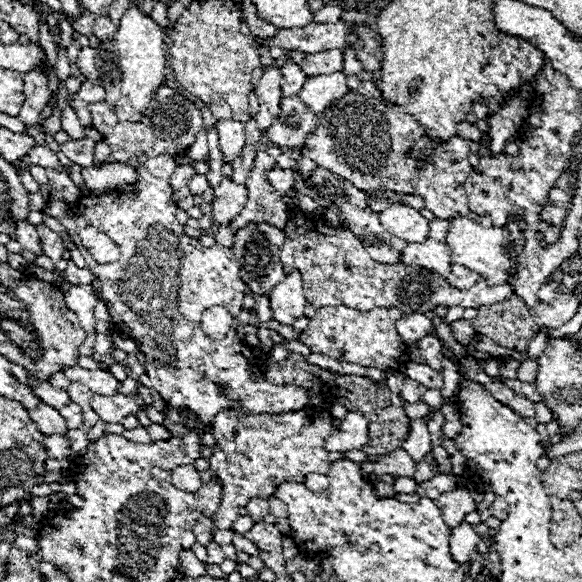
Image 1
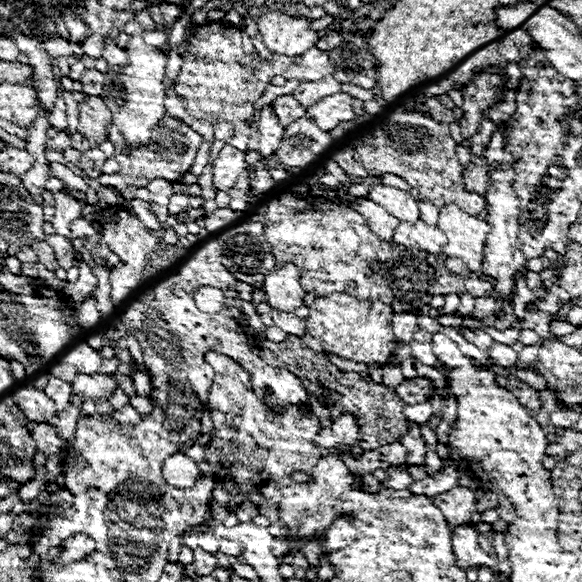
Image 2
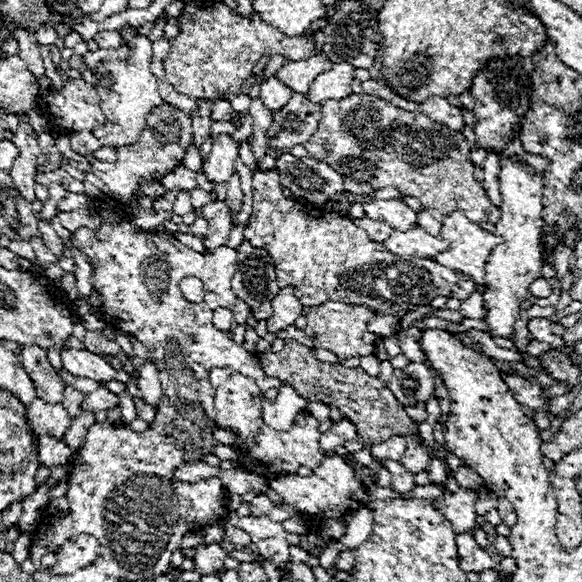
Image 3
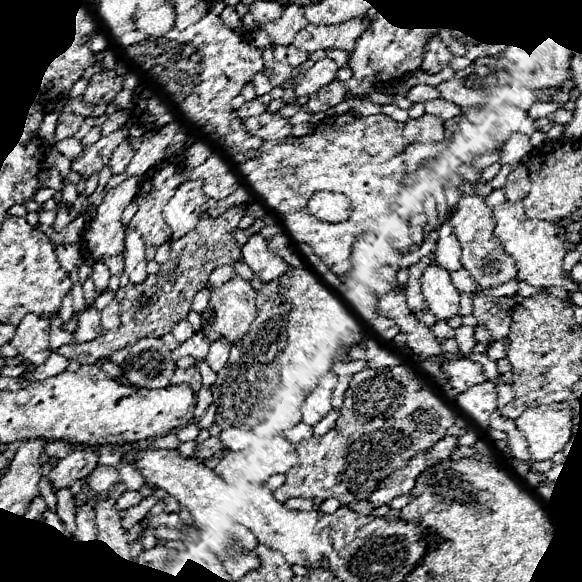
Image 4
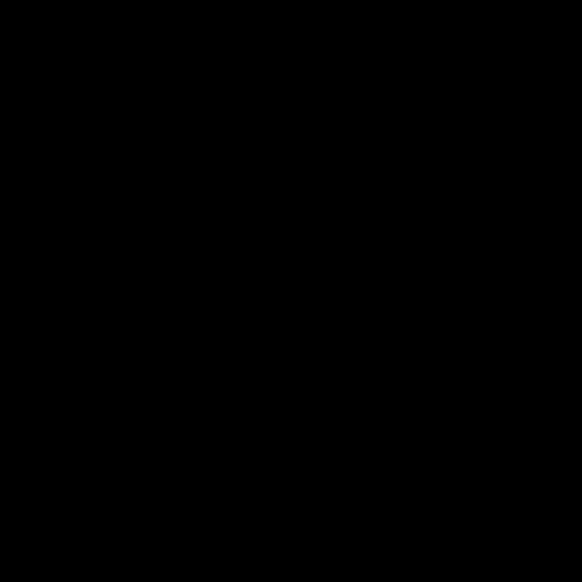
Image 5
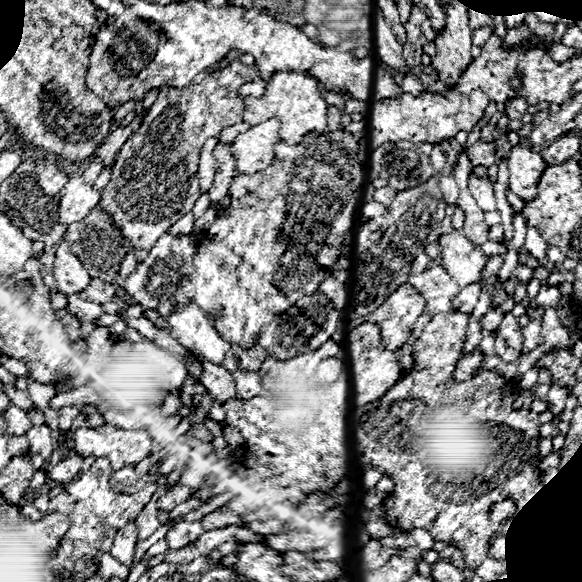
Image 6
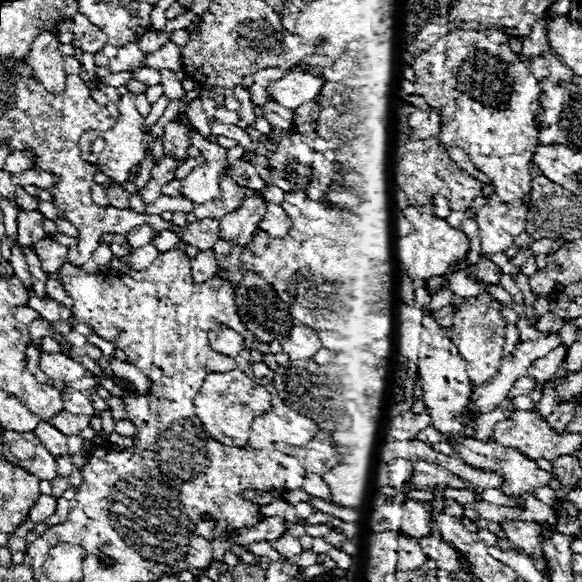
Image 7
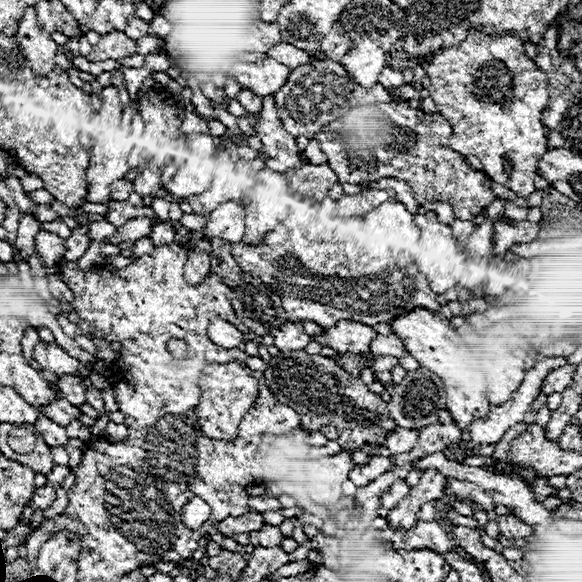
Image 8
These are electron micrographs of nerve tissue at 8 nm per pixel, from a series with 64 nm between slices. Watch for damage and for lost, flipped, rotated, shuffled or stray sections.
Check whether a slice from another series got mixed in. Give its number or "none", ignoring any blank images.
none

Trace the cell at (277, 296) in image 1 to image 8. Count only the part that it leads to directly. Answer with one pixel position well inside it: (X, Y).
(292, 338)

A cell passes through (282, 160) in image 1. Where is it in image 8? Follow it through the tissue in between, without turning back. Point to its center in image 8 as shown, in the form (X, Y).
(328, 266)

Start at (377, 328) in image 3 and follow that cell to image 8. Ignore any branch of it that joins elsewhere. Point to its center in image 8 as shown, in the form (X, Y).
(348, 336)

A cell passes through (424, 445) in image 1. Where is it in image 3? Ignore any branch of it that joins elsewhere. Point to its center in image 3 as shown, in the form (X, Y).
(417, 458)

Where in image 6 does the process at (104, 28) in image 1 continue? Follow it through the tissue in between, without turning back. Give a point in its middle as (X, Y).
(40, 439)

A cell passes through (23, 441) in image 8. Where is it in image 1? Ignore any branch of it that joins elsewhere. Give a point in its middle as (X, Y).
(58, 448)

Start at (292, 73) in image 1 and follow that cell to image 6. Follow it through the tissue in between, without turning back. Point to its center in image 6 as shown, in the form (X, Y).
(102, 291)

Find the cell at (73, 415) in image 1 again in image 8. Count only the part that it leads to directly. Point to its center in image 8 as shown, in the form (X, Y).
(72, 389)

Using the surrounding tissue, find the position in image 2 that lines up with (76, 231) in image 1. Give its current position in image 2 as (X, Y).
(89, 242)

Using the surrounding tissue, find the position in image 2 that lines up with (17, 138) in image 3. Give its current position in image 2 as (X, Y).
(28, 150)

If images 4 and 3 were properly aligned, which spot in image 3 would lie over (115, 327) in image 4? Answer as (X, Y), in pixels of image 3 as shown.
(399, 436)

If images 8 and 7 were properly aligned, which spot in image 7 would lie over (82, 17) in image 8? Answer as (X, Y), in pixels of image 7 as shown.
(98, 30)

